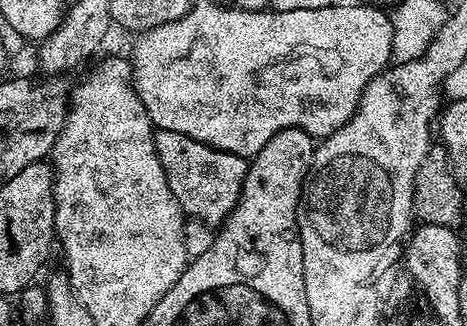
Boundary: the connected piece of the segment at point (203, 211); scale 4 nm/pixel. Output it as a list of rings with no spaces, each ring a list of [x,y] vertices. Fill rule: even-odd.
[[[157,130],[153,143],[159,164],[163,164],[167,184],[171,184],[175,200],[179,200],[181,213],[205,226],[220,227],[240,200],[250,163],[238,154],[216,150],[191,136],[183,136],[183,132]]]

